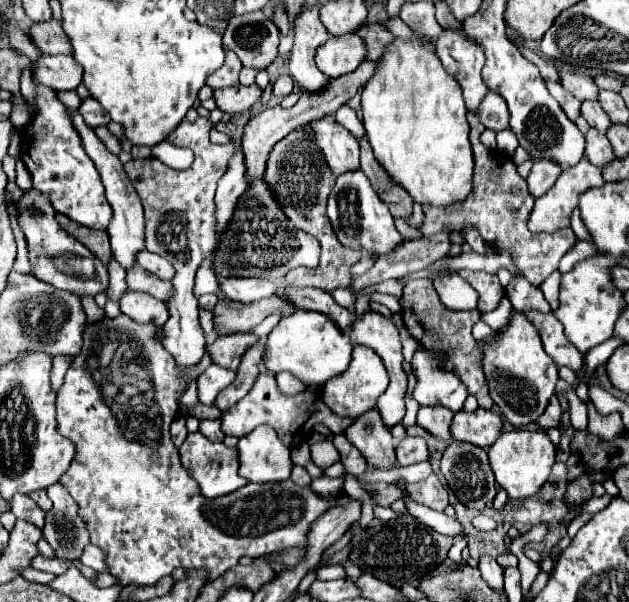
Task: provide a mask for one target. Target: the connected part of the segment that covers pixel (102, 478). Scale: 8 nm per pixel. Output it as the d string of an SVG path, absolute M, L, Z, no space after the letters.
M125 314L115 320L105 318L87 324L83 350L73 358L55 400L57 428L61 436L75 444L73 462L61 482L79 504L79 516L85 520L89 542L105 552L109 574L117 578L119 586L151 586L175 568L207 568L211 576L207 582L213 582L225 570L237 566L241 556L255 558L289 546L303 548L311 522L327 508L341 504L341 498L325 502L311 488L299 488L291 480L283 480L247 484L207 506L195 480L183 468L179 450L169 434L169 424L179 414L179 396L187 386L187 378L161 342L153 340L153 332L155 324L137 324Z

